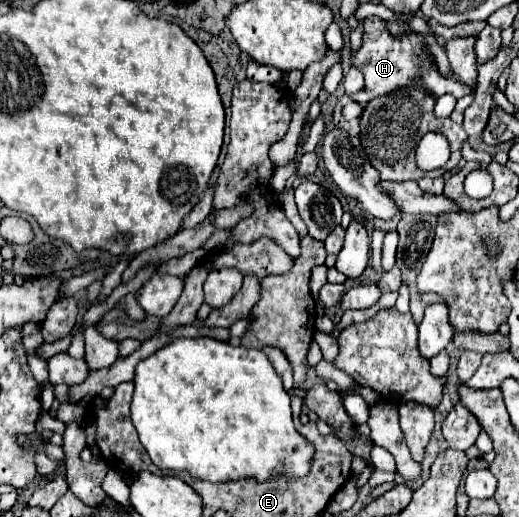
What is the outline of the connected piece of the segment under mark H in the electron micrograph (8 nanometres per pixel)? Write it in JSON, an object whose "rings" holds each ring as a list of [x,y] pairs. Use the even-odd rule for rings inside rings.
{"rings":[[[370,16],[364,18],[362,46],[350,58],[350,66],[356,66],[364,74],[364,88],[356,94],[350,94],[350,98],[358,104],[366,104],[372,98],[390,94],[392,90],[402,88],[410,82],[422,84],[434,96],[452,94],[456,98],[462,98],[474,92],[471,88],[460,84],[457,79],[442,78],[442,74],[438,74],[438,70],[432,66],[432,60],[428,56],[428,46],[422,42],[418,34],[406,34],[402,38],[394,38],[388,34],[386,24],[378,16],[372,16],[372,22],[370,22]]]}

